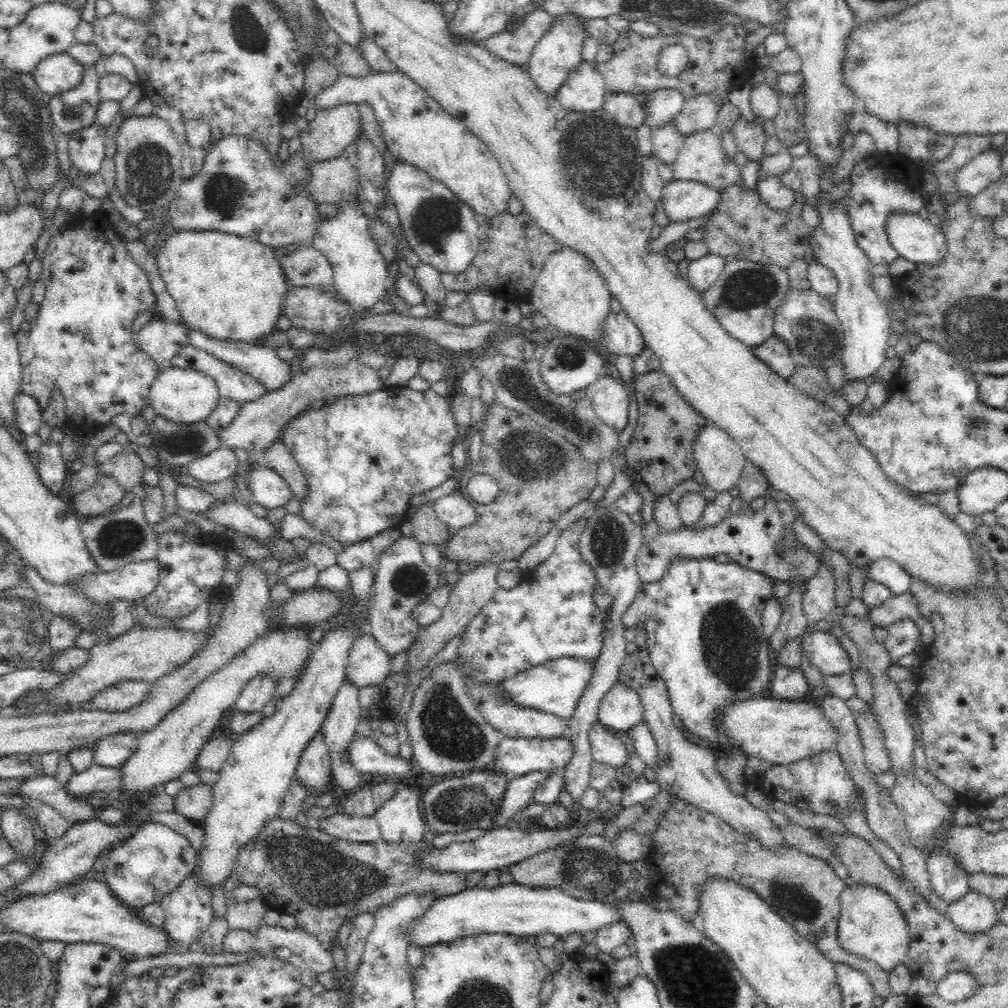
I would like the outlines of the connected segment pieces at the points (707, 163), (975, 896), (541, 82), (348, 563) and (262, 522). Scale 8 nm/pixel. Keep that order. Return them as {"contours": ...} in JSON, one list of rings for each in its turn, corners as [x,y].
{"contours":[[[[711,129],[686,135],[680,154],[671,168],[675,180],[694,180],[718,190],[736,184],[741,177],[741,168],[737,166],[734,159],[730,159],[724,153],[721,138],[717,137]]],[[[968,890],[960,900],[948,904],[947,916],[960,931],[977,934],[999,922],[994,901],[985,894]]],[[[571,12],[556,16],[552,20],[552,24],[546,30],[544,36],[535,44],[532,49],[528,70],[526,70],[534,84],[548,97],[556,97],[560,84],[564,84],[564,80],[568,78],[568,74],[576,68],[577,64],[582,62],[581,46],[584,39],[588,36],[584,22],[580,21],[580,16],[576,16]]],[[[386,528],[372,538],[346,545],[336,556],[337,565],[350,572],[363,565],[377,569],[380,553],[402,535],[400,528]]],[[[214,500],[212,508],[206,510],[203,515],[222,526],[234,527],[259,540],[273,538],[279,531],[266,517],[256,517],[247,505],[242,505],[236,500],[226,500],[226,502]]]]}

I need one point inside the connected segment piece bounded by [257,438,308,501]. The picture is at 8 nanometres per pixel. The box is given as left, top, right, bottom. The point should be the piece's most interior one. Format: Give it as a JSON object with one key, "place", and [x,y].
{"place":[277,456]}

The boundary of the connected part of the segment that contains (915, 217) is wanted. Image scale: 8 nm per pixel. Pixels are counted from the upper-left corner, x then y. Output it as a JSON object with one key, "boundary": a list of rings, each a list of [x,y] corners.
{"boundary":[[[892,212],[884,227],[891,246],[906,260],[916,264],[940,264],[948,254],[947,241],[940,227],[918,214]]]}

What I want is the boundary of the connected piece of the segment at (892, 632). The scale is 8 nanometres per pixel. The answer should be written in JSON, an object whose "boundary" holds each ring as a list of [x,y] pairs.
{"boundary":[[[910,618],[890,624],[887,631],[888,637],[883,644],[890,656],[890,663],[896,665],[902,657],[915,652],[921,632],[918,625]]]}

